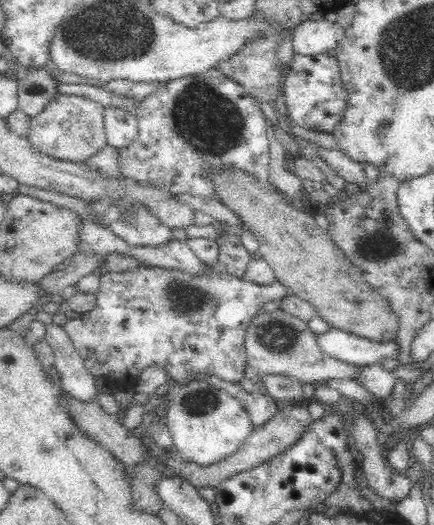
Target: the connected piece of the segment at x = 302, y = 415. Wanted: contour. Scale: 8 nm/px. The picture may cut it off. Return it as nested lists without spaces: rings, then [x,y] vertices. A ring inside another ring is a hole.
[[[291,405],[291,408],[285,407],[278,410],[263,426],[252,429],[245,442],[233,454],[214,466],[203,467],[187,463],[179,454],[170,453],[169,450],[163,456],[166,458],[167,465],[175,473],[185,475],[197,488],[200,486],[217,486],[229,477],[256,468],[265,462],[278,458],[283,452],[291,450],[301,438],[305,438],[307,432],[311,432],[315,428],[315,422],[306,406]]]

